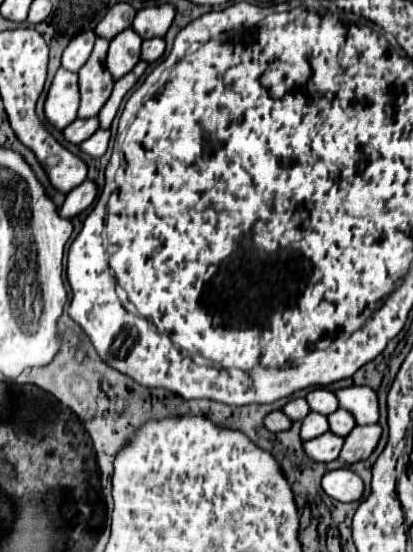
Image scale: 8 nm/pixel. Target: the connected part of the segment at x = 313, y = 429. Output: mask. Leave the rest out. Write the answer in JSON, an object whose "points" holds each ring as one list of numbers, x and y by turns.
{"points":[[311,412,305,420,303,420,303,426,301,426,301,438,303,440,311,440,311,438,317,438,321,434,329,432,329,422,327,422,327,416,319,414,319,412]]}

